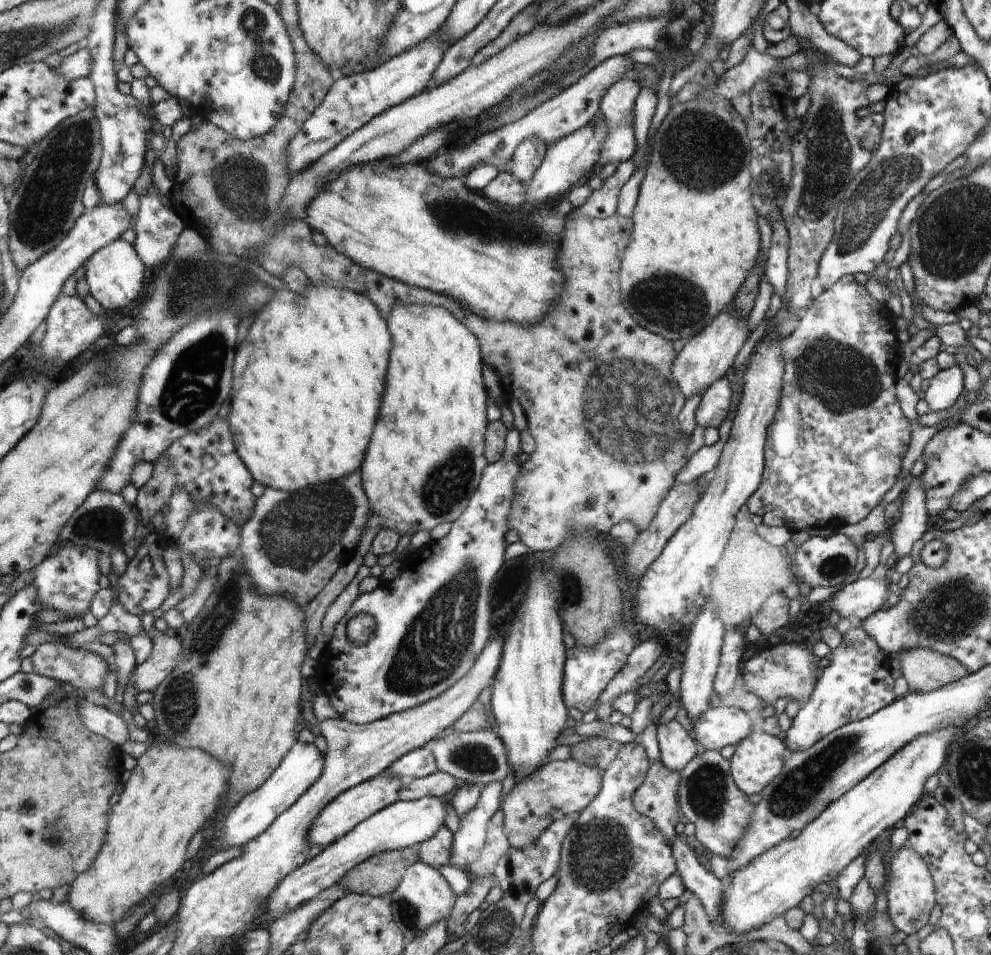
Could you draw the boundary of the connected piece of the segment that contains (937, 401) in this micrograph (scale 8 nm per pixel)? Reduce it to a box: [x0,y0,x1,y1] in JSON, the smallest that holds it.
[924,366,964,411]

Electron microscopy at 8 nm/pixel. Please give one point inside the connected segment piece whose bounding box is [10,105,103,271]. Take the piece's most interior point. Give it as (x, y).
(45, 209)

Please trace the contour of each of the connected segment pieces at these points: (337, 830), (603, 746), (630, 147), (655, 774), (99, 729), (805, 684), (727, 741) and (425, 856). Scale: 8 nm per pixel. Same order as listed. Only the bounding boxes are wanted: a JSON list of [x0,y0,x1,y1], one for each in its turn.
[[311,773,402,849],[571,738,620,770],[595,78,640,173],[634,760,683,846],[79,699,130,746],[742,642,823,704],[693,706,755,751],[418,826,455,871]]

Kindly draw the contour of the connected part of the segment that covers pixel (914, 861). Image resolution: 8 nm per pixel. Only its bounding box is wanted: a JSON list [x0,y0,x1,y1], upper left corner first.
[888,847,934,934]

